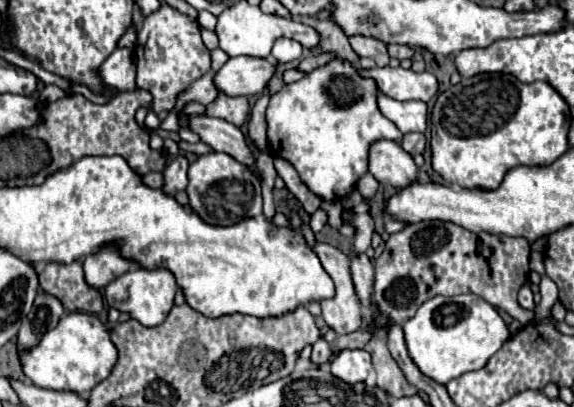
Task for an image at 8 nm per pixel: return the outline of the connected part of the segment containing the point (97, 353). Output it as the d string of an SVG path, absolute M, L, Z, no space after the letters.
M84 312L63 313L63 319L55 329L47 331L37 345L25 349L19 355L21 371L25 377L45 389L57 391L91 391L99 379L107 379L115 365L117 351L109 337L109 327L97 319L97 315Z

